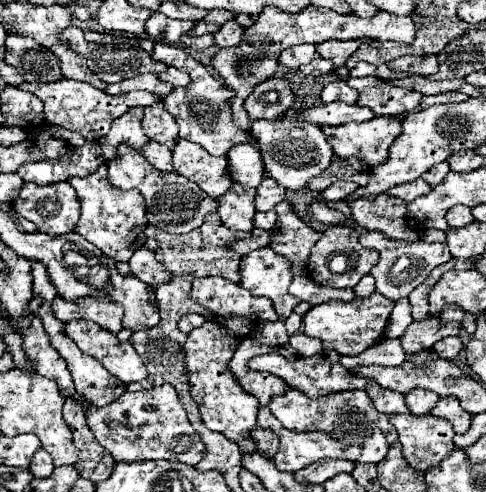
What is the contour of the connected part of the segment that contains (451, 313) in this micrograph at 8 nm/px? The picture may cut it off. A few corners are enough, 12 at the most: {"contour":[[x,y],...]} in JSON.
{"contour":[[444,307],[438,315],[440,323],[462,323],[464,311]]}

